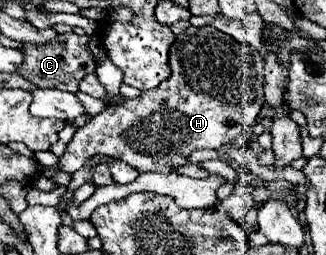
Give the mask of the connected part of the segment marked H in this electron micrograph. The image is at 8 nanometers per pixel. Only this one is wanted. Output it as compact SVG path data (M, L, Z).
M189 26L179 34L169 50L169 68L171 76L159 84L159 88L141 92L139 98L123 98L115 104L107 104L103 112L93 116L85 126L81 126L73 140L67 144L65 154L59 158L59 164L65 172L79 170L89 156L105 154L119 156L139 172L177 172L177 168L189 162L191 152L199 148L221 148L223 144L239 138L251 124L255 124L257 114L263 106L265 96L265 60L263 54L247 44L239 44L233 36L227 36L213 26Z

